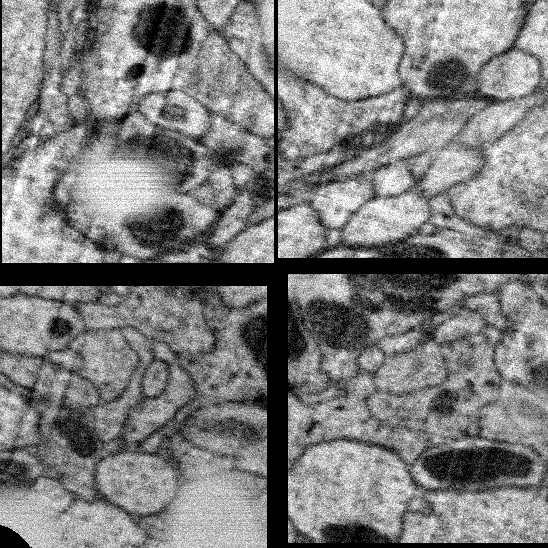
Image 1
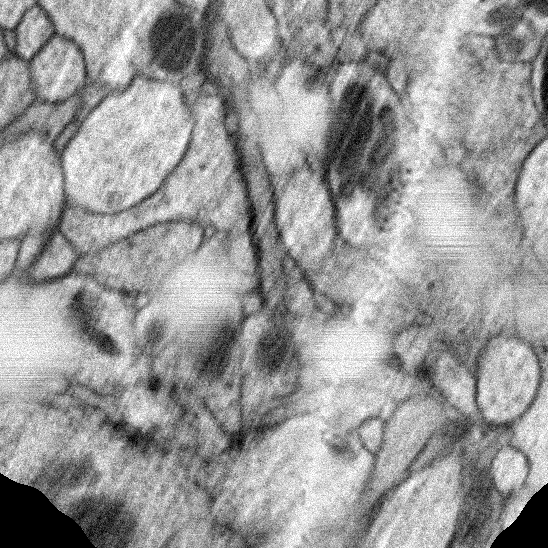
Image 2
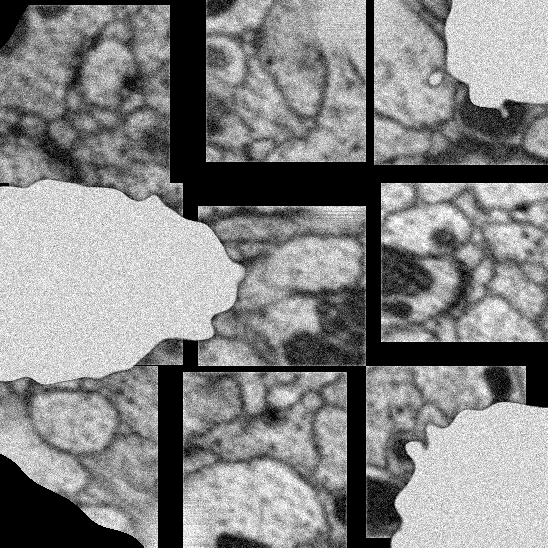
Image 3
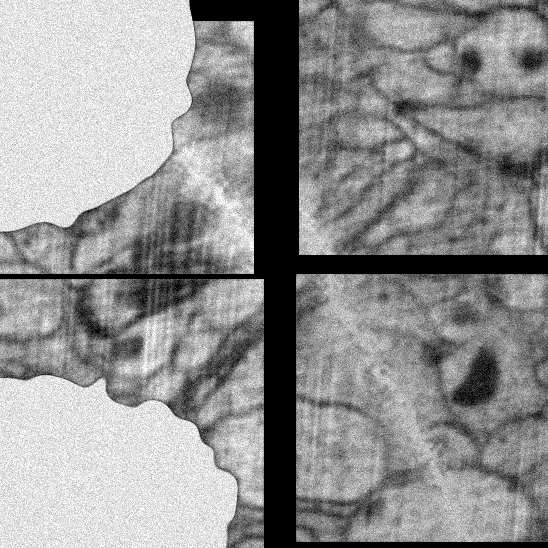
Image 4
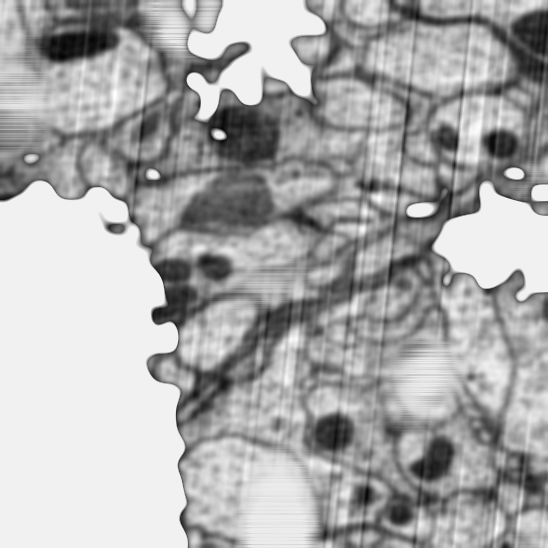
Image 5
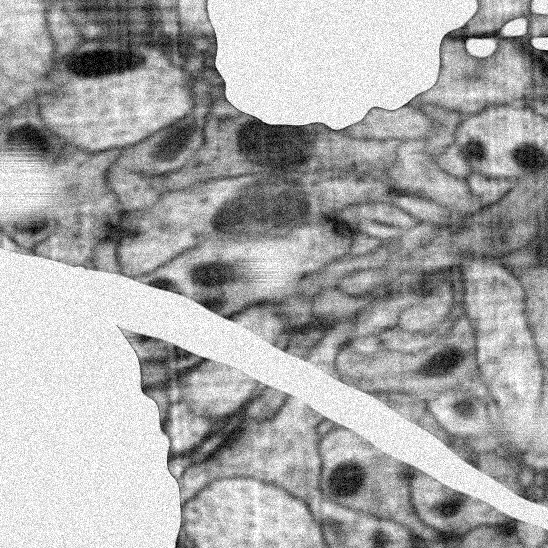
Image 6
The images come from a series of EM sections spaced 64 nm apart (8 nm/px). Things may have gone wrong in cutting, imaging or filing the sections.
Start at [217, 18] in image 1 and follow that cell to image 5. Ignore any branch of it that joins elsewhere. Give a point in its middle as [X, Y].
[411, 521]

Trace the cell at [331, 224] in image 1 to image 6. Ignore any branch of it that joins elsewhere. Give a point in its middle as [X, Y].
[184, 431]

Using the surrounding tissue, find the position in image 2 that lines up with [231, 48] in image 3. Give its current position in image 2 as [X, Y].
[141, 319]

